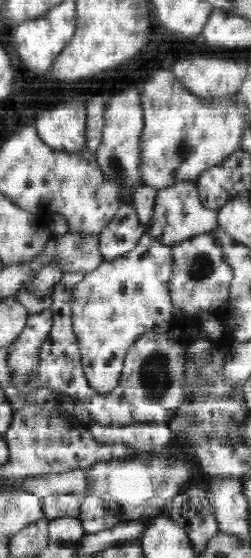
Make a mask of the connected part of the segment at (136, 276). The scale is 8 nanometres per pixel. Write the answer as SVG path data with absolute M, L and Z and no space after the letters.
M145 232L135 249L98 265L72 290L72 328L78 340L85 378L93 390L107 393L115 389L125 354L135 340L150 329L175 323L169 289L173 266L172 246L163 245Z

